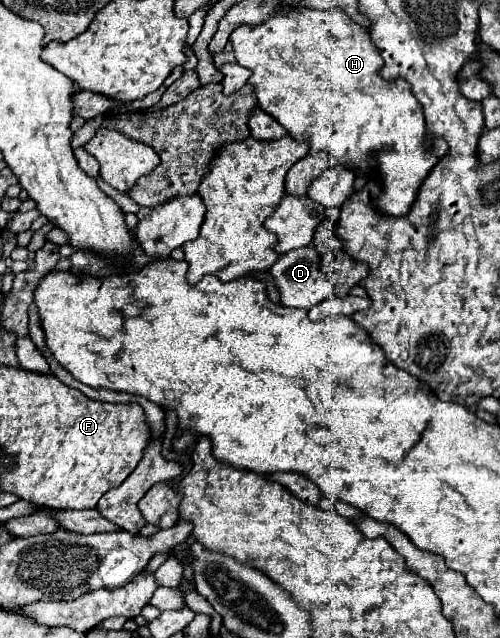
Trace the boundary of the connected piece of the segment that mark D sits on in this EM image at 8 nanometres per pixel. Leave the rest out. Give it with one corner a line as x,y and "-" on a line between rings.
314,245
294,249
294,251
282,255
278,259
278,263
270,269
270,275
274,277
274,281
276,281
278,289
280,289
280,297
282,297
284,307
310,309
316,303
320,303
320,301
328,299
330,295
334,295
334,285
328,281
326,273
322,273
320,253
314,249

